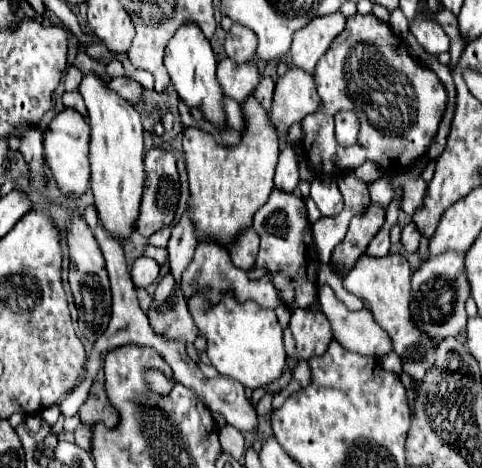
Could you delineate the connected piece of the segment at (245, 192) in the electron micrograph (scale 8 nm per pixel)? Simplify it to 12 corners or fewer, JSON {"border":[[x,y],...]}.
{"border":[[241,103],[239,145],[187,127],[197,239],[229,243],[273,189],[279,137]]}

